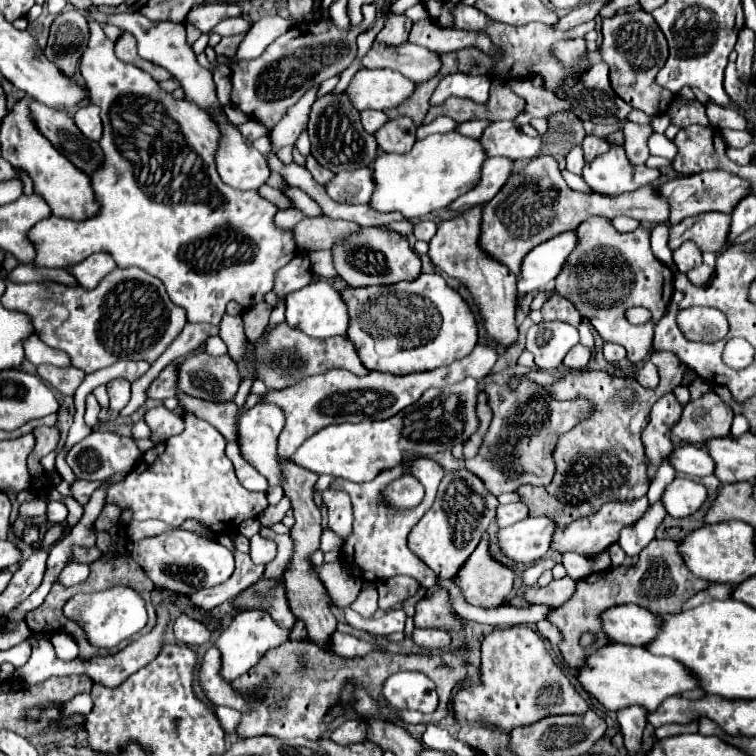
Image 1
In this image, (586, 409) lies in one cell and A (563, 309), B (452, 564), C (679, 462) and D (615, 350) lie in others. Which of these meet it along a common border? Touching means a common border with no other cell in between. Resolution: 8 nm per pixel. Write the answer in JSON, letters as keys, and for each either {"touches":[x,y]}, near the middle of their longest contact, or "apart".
{"A":"apart","B":{"touches":[480,479]},"C":"apart","D":"apart"}

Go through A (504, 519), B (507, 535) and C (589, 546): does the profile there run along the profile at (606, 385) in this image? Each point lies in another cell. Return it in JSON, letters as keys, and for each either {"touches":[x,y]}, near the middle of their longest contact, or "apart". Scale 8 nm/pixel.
{"A":{"touches":[526,506]},"B":{"touches":[547,516]},"C":{"touches":[600,506]}}

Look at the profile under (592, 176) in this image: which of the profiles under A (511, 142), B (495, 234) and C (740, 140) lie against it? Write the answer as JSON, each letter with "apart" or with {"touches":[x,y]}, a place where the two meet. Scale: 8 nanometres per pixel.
{"A":"apart","B":{"touches":[621,193]},"C":"apart"}

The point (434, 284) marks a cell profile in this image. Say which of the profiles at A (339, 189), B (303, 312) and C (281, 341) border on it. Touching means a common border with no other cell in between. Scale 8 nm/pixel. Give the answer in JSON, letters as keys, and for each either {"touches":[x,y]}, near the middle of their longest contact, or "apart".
{"A":"apart","B":{"touches":[348,311]},"C":{"touches":[357,353]}}

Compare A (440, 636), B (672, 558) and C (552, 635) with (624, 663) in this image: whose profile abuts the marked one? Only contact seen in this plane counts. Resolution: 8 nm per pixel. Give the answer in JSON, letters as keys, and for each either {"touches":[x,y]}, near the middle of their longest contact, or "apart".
{"A":"apart","B":{"touches":[592,653]},"C":"apart"}

